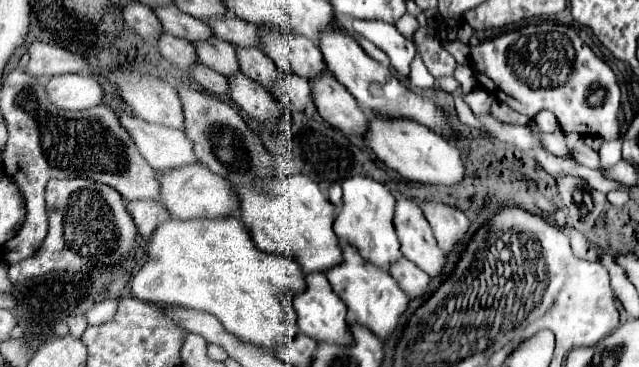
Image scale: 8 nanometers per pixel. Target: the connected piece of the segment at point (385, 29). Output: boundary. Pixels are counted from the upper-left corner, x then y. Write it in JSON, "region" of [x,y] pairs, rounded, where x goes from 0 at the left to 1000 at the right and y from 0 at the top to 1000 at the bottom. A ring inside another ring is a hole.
{"region":[[[552,52],[549,57],[552,84],[559,84],[562,95],[568,95],[571,106],[584,112],[593,134],[599,134],[609,161],[612,161],[612,183],[631,210],[637,215],[640,204],[640,172],[649,150],[649,123],[634,106],[621,74],[615,63],[606,57],[577,57],[577,52]]]}

